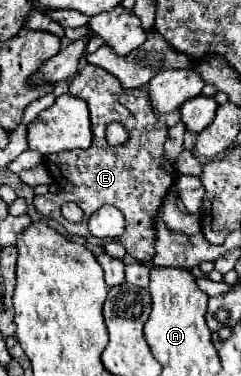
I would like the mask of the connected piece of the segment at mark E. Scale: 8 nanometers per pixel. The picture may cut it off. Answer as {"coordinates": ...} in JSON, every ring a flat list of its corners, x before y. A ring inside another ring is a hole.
{"coordinates":[[88,63,82,71,76,73,76,77,70,81,70,93,88,103,94,139,88,149,74,149,74,151,52,153,44,157,44,165,58,183,60,193,58,197,35,196,34,207,42,217,54,219,60,225,64,225,68,233,82,235,92,245,106,245,108,239,98,239,90,235,88,219,102,205,114,205,126,217,126,231,114,241,122,243,126,253,132,255,134,259,148,263,154,255,154,239,156,239,152,233,152,219,156,217,156,211,164,195,170,191,176,179,174,163,164,157,164,149,162,149,168,135,168,127,152,111,146,89,124,89,114,75,110,75,108,71,96,65],[110,123,120,123,128,127,130,137,126,143,116,147,106,143,106,127],[68,201,76,203,84,211,82,223,70,225,62,217,60,205]]}

